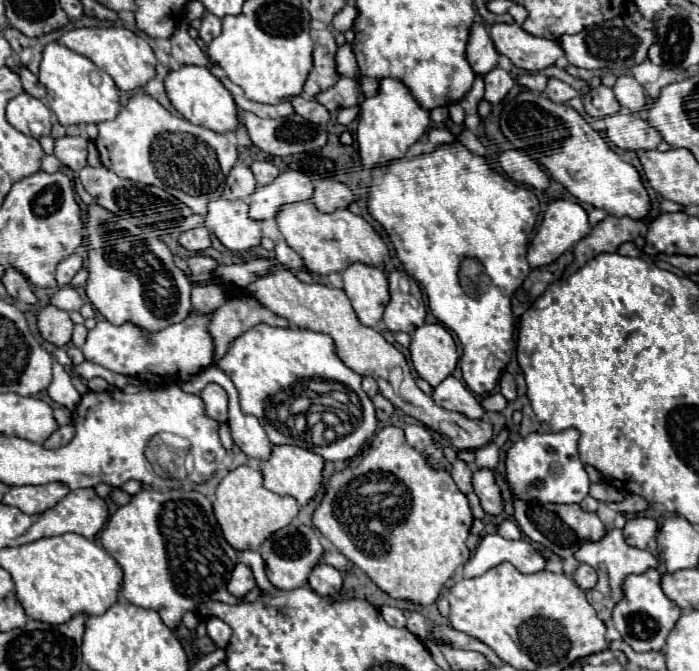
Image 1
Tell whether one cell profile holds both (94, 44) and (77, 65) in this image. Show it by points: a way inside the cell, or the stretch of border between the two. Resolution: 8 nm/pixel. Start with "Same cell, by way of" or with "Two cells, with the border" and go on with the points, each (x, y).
Two cells, with the border (57, 41), (68, 47), (68, 49), (72, 49), (72, 51), (90, 59), (94, 65), (108, 73), (114, 80), (114, 83)

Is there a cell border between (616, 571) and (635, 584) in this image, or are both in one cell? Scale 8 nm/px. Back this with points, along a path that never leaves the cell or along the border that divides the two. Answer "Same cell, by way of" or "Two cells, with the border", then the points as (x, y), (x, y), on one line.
Two cells, with the border (611, 618), (614, 607), (625, 595), (623, 584), (626, 582), (627, 576), (645, 573), (648, 569), (658, 570)

